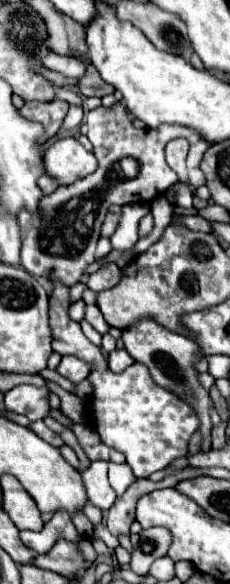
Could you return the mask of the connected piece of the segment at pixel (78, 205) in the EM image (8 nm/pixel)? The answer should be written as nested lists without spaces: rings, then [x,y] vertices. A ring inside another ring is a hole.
[[[121,102],[113,106],[99,106],[89,110],[85,116],[87,138],[93,144],[93,154],[99,162],[93,174],[79,178],[71,186],[59,186],[53,194],[41,200],[37,214],[21,212],[19,226],[23,234],[21,264],[27,272],[35,276],[49,276],[53,272],[63,284],[73,286],[81,280],[85,268],[95,260],[95,246],[99,240],[99,230],[107,208],[111,204],[131,204],[131,202],[151,202],[161,196],[169,186],[173,186],[179,176],[165,162],[165,144],[173,138],[187,138],[191,144],[197,144],[199,150],[207,150],[209,144],[189,128],[183,126],[159,126],[155,130],[135,128],[129,122],[127,110]],[[123,162],[135,162],[135,170],[125,172]]]

